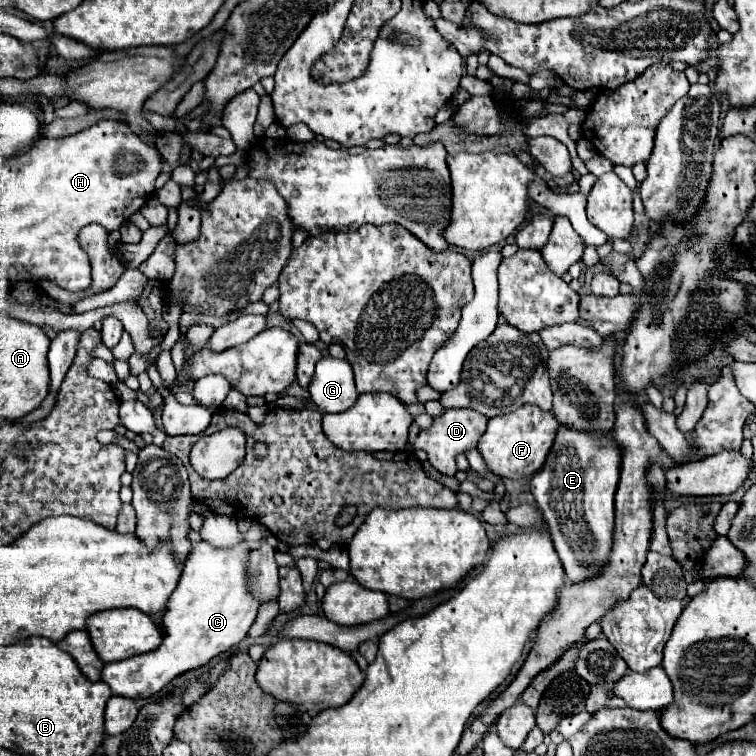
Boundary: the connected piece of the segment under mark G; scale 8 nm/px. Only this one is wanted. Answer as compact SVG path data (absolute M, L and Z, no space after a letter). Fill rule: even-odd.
M332 356L322 358L316 364L316 372L308 386L308 392L310 400L322 414L346 412L358 398L352 366L346 360L338 360Z

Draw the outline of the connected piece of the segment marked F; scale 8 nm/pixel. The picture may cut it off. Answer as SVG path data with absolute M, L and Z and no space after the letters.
M526 404L510 414L490 418L488 428L478 442L478 450L494 474L512 480L530 478L544 466L550 446L554 444L558 426L560 424L552 412L544 412L538 406Z

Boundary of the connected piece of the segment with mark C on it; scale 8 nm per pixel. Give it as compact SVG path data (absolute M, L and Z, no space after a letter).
M204 540L194 542L162 620L164 632L168 632L162 646L142 656L106 664L102 680L112 692L126 698L148 698L160 692L172 678L208 664L214 656L244 640L260 608L248 584L248 564L250 550L246 540L232 548L214 548Z

